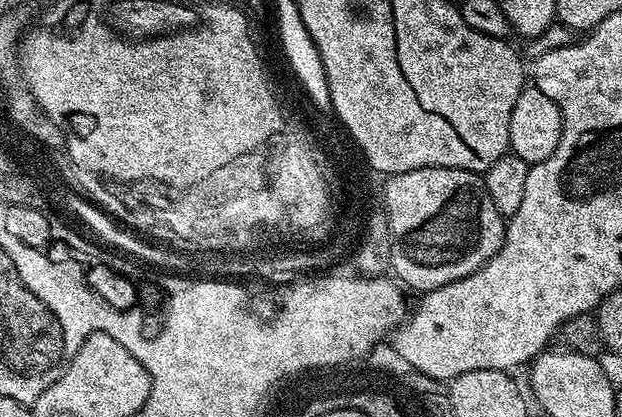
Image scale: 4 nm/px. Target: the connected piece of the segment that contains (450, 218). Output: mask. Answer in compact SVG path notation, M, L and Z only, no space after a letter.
M431 166L393 174L385 182L388 183L384 186L382 213L388 217L392 237L390 270L409 291L437 290L454 280L462 280L485 266L496 255L498 248L502 248L506 218L498 212L498 208L494 208L494 200L490 200L490 192L486 192L486 184L479 173Z

